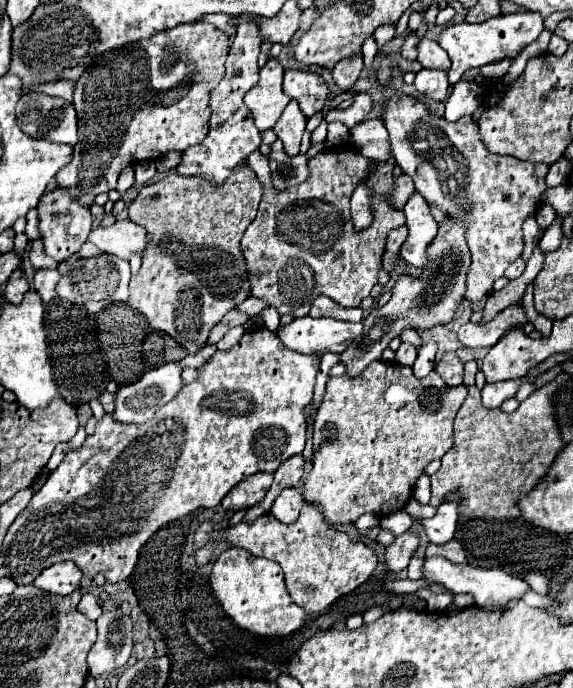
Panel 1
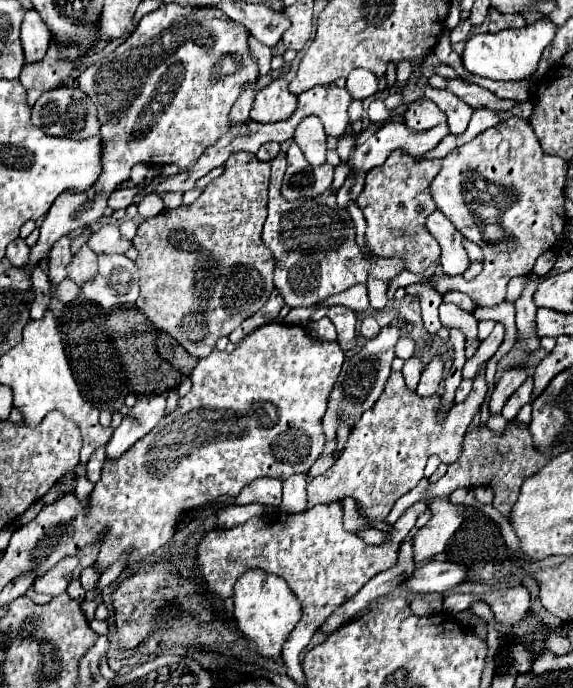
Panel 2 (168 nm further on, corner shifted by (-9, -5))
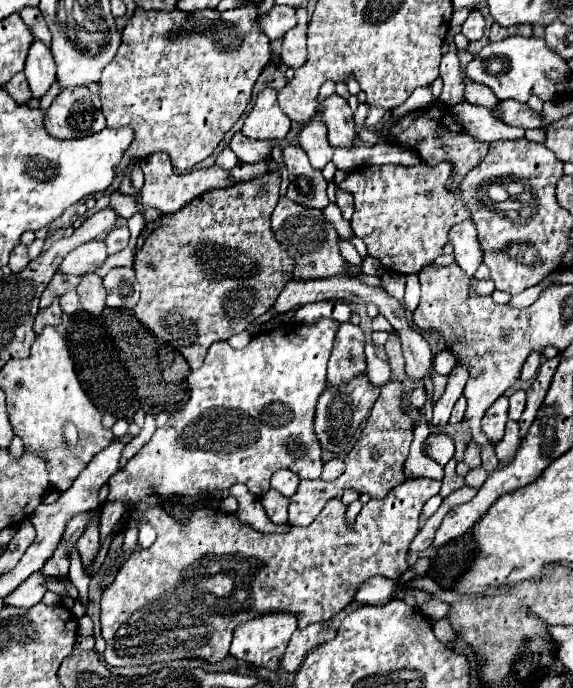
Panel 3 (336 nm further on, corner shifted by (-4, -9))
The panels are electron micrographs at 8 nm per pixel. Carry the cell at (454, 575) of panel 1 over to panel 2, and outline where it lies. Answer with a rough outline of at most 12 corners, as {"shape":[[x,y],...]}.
{"shape":[[425,562],[405,582],[409,592],[439,592],[467,582],[457,562]]}

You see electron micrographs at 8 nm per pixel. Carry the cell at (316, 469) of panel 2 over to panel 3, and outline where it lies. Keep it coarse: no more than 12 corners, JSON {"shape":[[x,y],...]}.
{"shape":[[344,460],[324,464],[322,480],[336,480],[344,472]]}

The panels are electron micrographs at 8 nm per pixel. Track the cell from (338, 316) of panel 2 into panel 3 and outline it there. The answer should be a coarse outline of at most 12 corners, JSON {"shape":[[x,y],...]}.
{"shape":[[342,324],[328,362],[328,388],[366,372],[360,326]]}

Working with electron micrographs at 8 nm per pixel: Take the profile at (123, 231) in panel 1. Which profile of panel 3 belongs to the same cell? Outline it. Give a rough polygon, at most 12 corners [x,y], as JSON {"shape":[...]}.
{"shape":[[90,240],[60,264],[62,274],[82,276],[106,260],[106,244]]}

